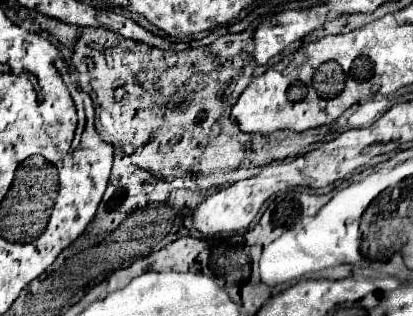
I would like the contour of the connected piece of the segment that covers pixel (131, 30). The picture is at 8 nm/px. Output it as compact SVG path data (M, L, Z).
M125 20L125 26L123 26L123 30L121 30L121 36L123 36L123 38L139 40L139 42L143 42L143 44L147 44L147 46L157 46L157 48L161 48L161 50L173 48L171 42L167 42L167 40L163 40L163 38L147 32L147 30L141 28L139 24L135 24L133 20Z

